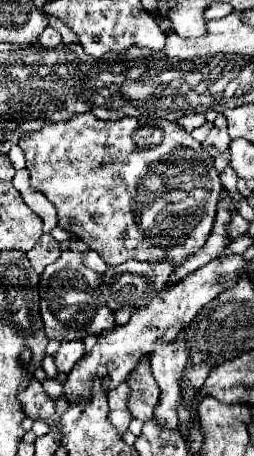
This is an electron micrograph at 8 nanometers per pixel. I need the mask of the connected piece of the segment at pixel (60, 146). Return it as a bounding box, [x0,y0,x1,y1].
[20,112,220,266]

